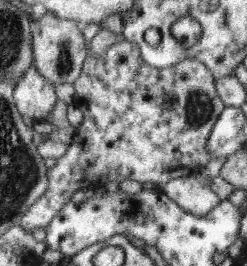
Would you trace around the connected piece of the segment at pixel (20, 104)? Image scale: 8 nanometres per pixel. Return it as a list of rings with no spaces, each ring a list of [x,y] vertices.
[[[34,66],[23,74],[16,85],[16,108],[21,115],[28,115],[33,121],[47,117],[55,105],[55,99],[51,81],[45,79]]]

